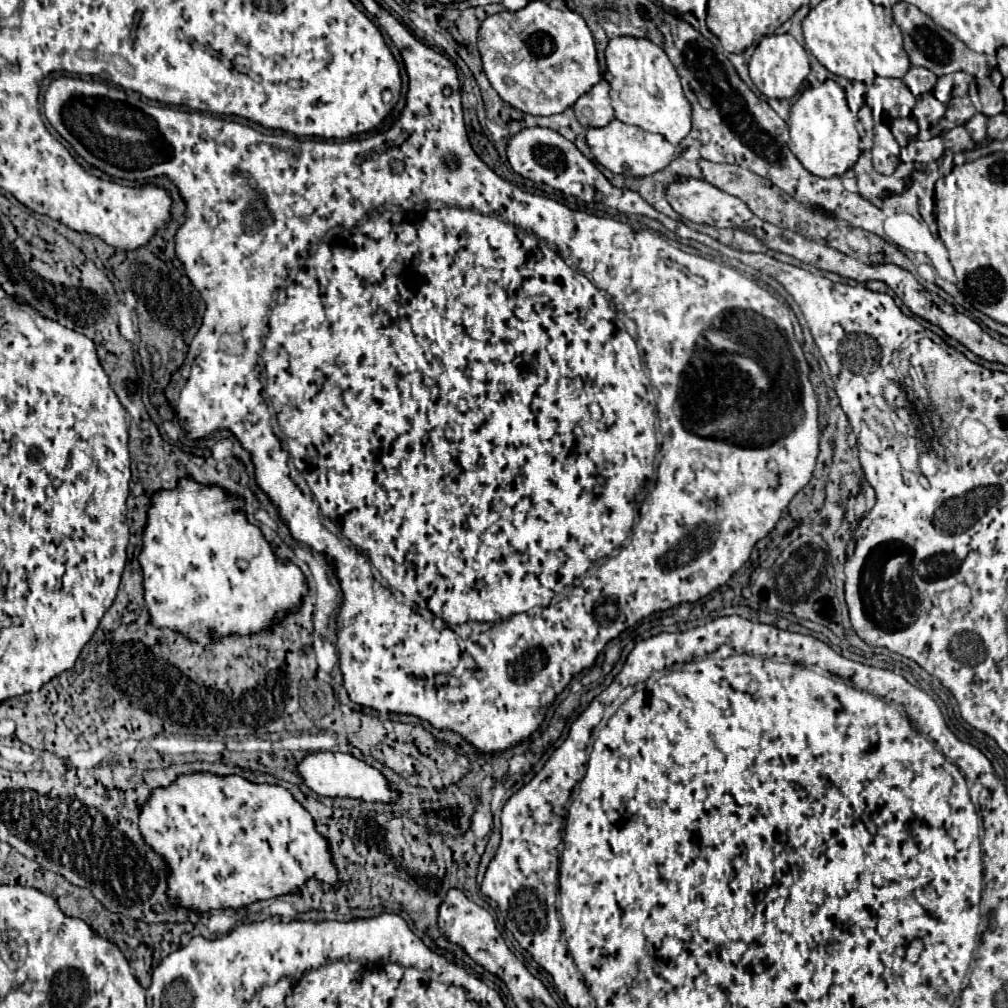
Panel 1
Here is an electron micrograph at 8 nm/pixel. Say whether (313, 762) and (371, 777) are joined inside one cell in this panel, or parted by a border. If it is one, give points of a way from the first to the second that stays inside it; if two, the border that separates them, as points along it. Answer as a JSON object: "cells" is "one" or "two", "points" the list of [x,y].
{"cells":"one","points":[[341,781]]}

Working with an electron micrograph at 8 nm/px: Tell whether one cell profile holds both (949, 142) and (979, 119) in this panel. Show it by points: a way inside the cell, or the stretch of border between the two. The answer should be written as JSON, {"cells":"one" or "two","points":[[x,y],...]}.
{"cells":"two","points":[[965,126],[965,128],[968,130],[968,133],[970,133],[972,139],[975,141],[976,145]]}

